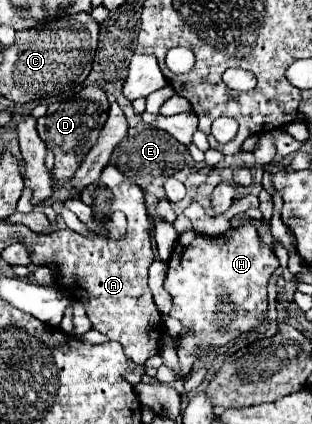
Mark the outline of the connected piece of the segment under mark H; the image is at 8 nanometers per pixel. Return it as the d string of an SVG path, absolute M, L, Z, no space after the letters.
M246 221L242 227L230 229L228 239L230 241L210 239L210 237L194 233L194 231L184 233L184 235L180 235L178 245L168 261L168 275L164 281L164 289L172 297L170 315L174 319L178 319L186 331L192 333L192 335L186 335L186 339L178 341L178 357L180 357L180 365L184 371L190 371L194 361L200 357L206 357L210 353L210 349L218 349L218 347L230 343L240 333L248 333L262 325L268 325L268 323L264 323L266 313L268 313L266 285L268 285L268 277L280 265L278 257L272 253L272 249L268 249L260 241L252 221Z

